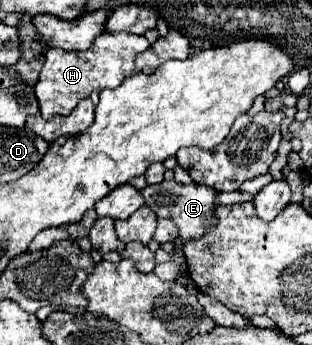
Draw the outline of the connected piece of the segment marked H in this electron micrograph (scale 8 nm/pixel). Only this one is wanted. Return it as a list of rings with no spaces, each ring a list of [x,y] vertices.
[[[101,34],[95,38],[93,46],[81,52],[65,52],[59,48],[47,50],[47,60],[41,70],[39,82],[35,84],[35,94],[39,100],[41,116],[43,118],[55,118],[55,116],[67,116],[81,98],[87,98],[93,90],[105,90],[105,88],[117,88],[125,78],[131,74],[137,74],[135,68],[135,56],[149,48],[149,42],[145,36],[133,36],[133,34]]]

